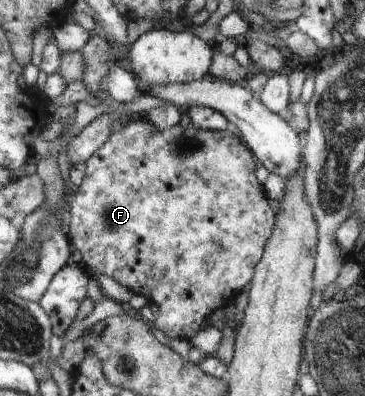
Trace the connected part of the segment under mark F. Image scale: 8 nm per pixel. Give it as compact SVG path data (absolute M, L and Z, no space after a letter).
M135 120L122 123L119 130L111 133L109 140L100 146L86 162L86 174L80 187L76 188L76 195L70 198L70 216L67 221L67 232L76 260L80 260L91 268L93 276L107 274L125 288L129 288L134 294L145 296L149 304L157 305L154 324L165 336L171 338L181 338L190 341L201 328L203 320L210 318L209 314L227 306L237 292L245 284L252 282L254 268L261 260L265 245L273 230L273 210L269 208L263 188L255 178L255 158L245 146L242 137L233 129L227 128L223 132L213 132L212 130L201 130L193 125L187 128L173 126L159 130L148 120Z

